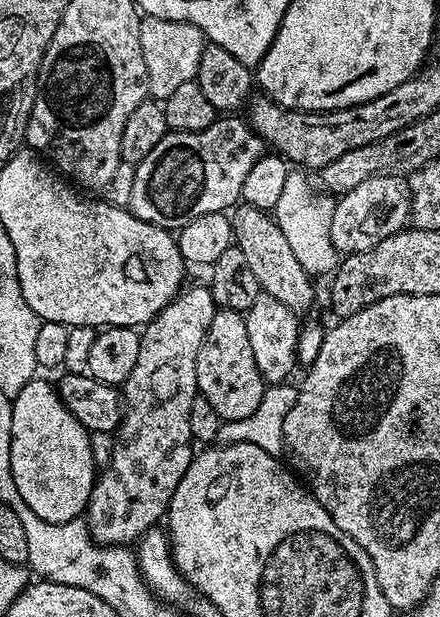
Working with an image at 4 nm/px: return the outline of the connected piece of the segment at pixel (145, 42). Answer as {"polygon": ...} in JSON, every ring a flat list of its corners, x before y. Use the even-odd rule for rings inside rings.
{"polygon":[[145,16,139,26,139,46,143,50,143,66,147,66,149,96,164,102,183,82,196,80,206,43,205,35,187,22]]}

